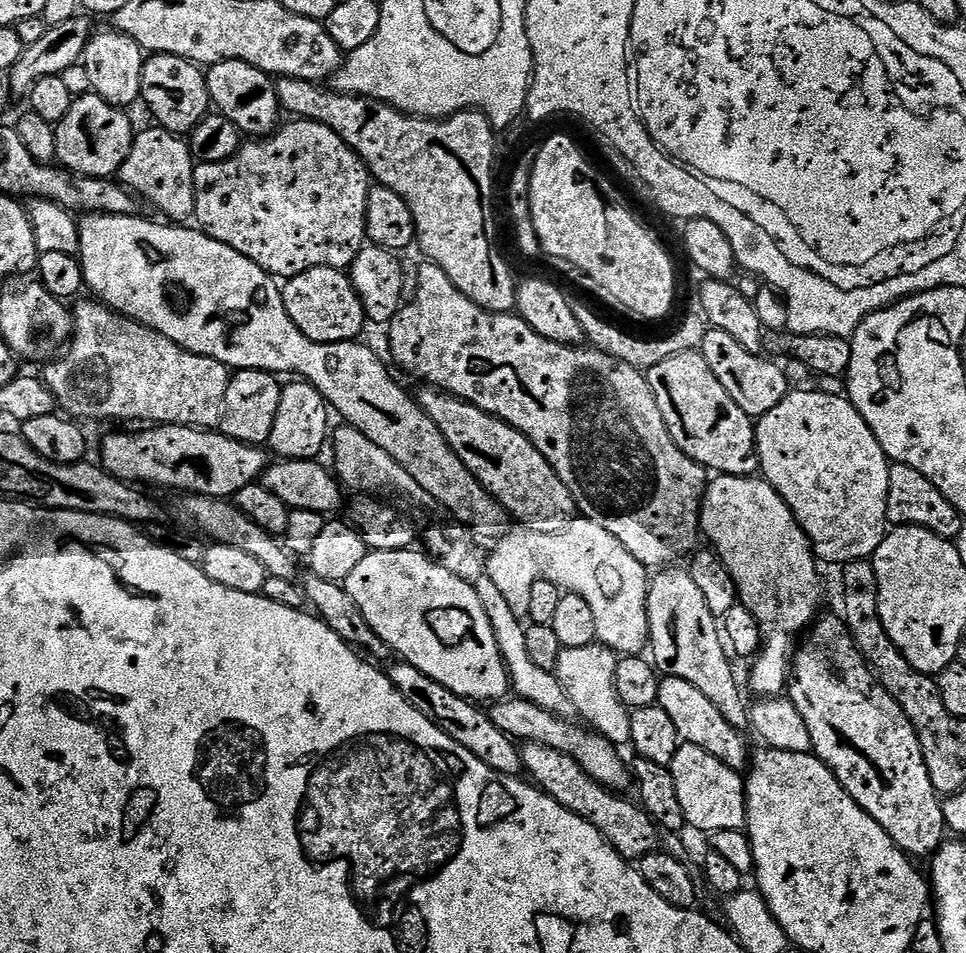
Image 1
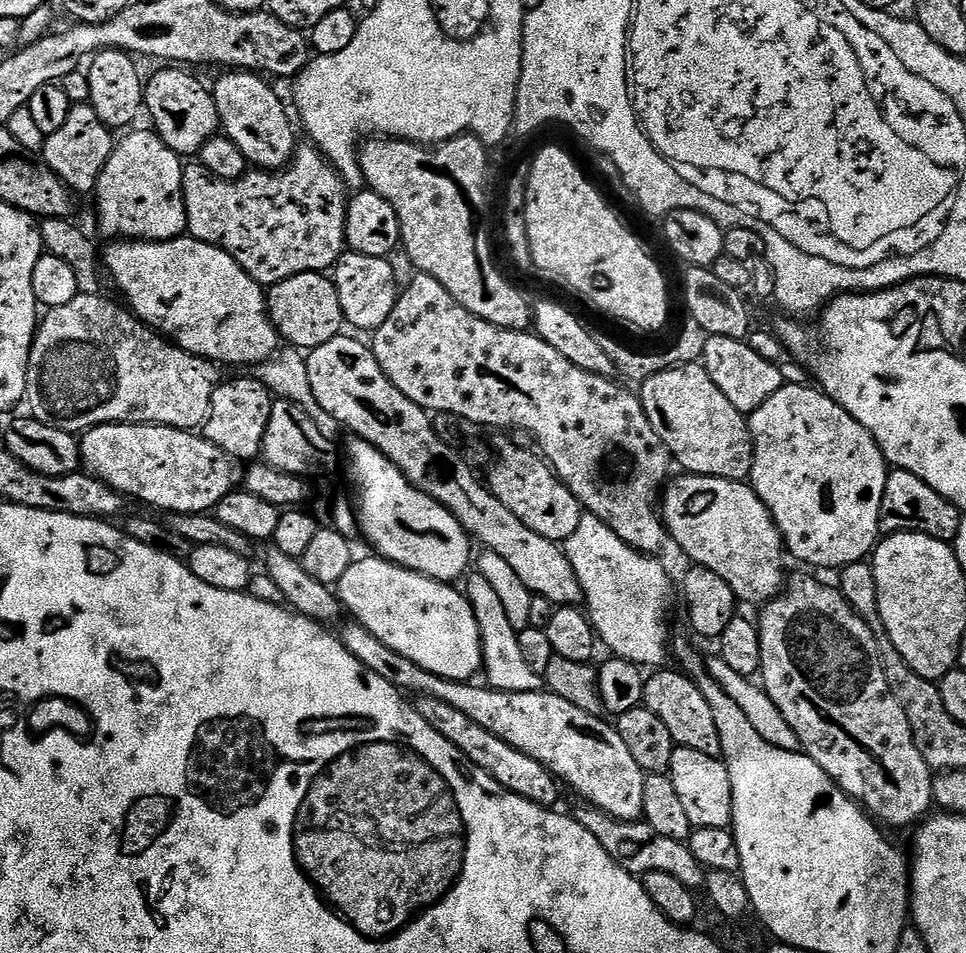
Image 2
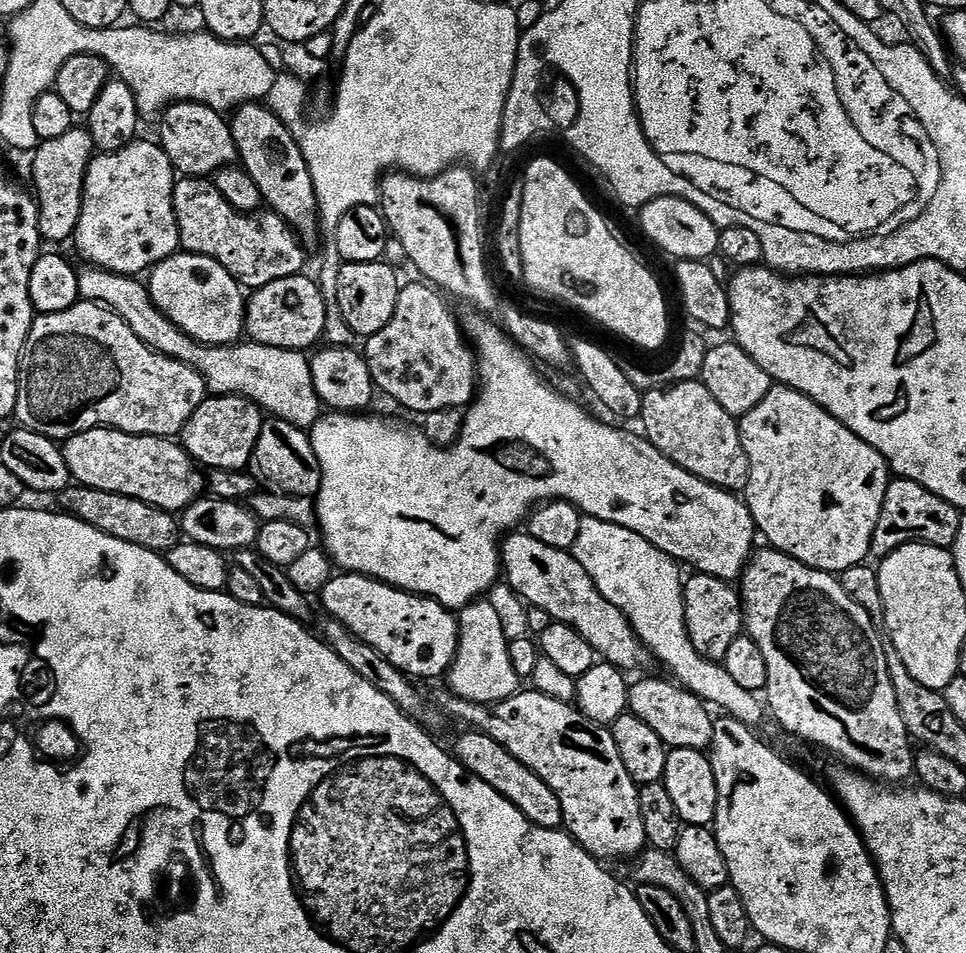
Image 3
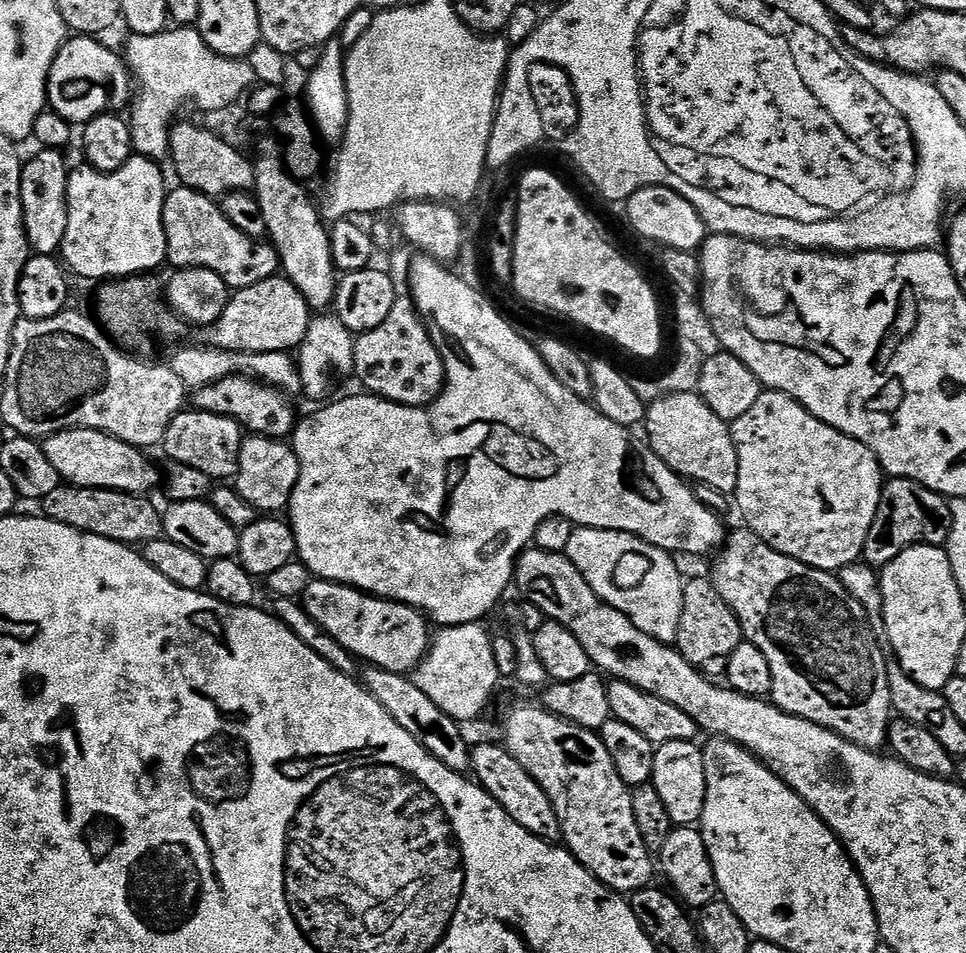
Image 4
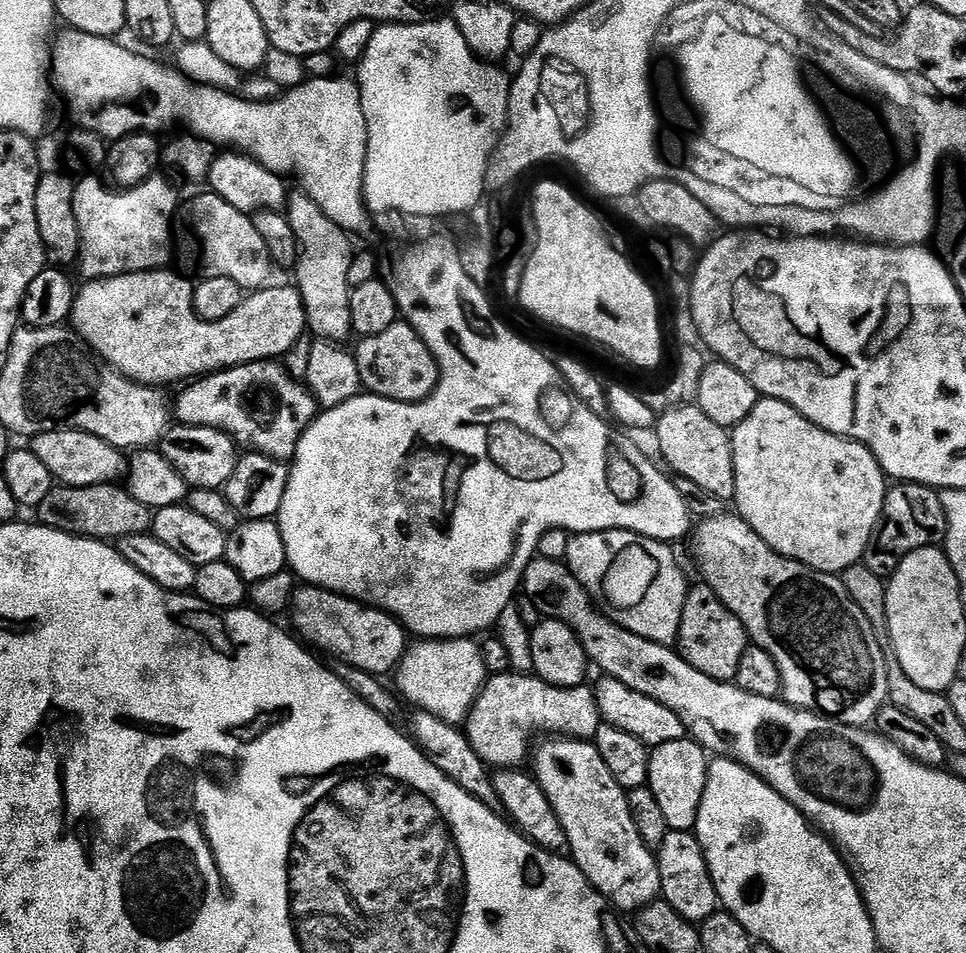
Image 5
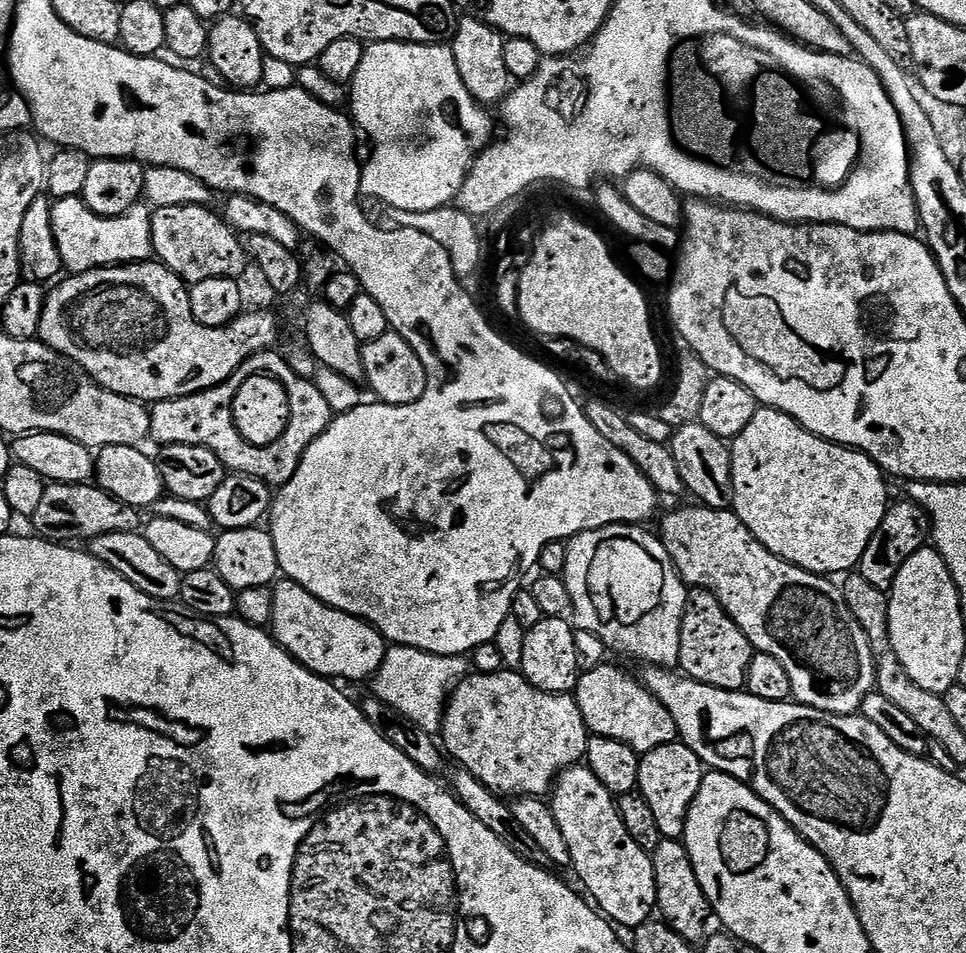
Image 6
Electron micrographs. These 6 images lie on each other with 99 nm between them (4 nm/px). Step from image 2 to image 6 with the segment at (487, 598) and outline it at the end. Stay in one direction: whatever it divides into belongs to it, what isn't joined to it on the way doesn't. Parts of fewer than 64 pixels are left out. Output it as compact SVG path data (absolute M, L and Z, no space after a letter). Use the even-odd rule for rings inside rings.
M397 644L384 654L382 666L371 681L375 699L381 700L416 724L418 730L436 734L444 723L444 706L453 688L469 675L470 664L462 656L439 656Z

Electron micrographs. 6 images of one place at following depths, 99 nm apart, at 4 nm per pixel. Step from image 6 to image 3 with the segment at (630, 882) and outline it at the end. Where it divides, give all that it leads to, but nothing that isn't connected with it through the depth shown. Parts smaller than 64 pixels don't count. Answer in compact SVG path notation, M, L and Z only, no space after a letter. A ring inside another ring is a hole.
M447 686L436 688L430 692L430 699L445 717L461 720L469 729L484 732L494 742L498 742L522 766L534 770L554 794L558 794L558 802L562 802L564 815L563 827L568 835L573 836L584 849L601 862L608 860L624 860L635 858L644 851L646 841L642 814L638 810L638 785L626 774L626 766L622 762L622 754L618 754L618 746L614 746L611 727L586 718L579 708L566 701L548 697L535 690L521 690L515 696L499 700L497 704L479 704L466 698L456 696Z

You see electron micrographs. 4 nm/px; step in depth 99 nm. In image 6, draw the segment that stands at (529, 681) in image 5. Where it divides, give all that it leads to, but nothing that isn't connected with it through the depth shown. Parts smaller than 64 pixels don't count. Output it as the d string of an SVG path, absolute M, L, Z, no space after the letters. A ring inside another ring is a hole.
M519 671L469 674L452 689L444 706L443 751L451 759L453 756L463 771L478 778L478 782L501 798L547 797L561 772L577 767L584 760L589 735L575 695L556 696L552 692L538 690L530 686L528 679Z

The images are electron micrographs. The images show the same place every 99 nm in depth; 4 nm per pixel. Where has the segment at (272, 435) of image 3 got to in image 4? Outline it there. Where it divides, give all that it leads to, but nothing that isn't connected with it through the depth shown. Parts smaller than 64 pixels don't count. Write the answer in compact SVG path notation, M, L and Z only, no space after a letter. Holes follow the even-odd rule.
M248 434L243 437L240 461L234 477L237 494L246 498L260 514L280 514L287 509L298 482L300 459L291 443L271 436Z

